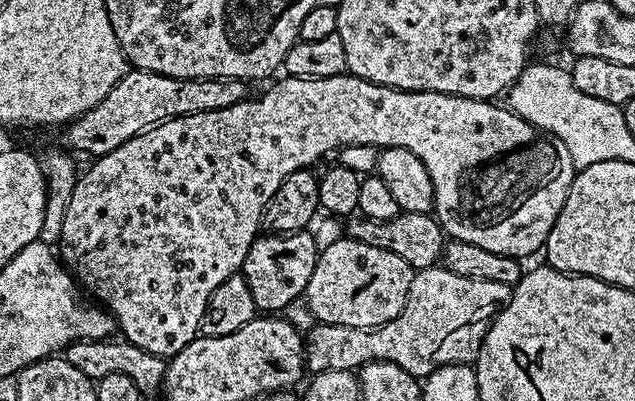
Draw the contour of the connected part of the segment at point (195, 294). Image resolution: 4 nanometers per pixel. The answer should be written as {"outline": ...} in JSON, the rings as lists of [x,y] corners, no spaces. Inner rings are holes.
{"outline":[[[349,74],[333,76],[332,78],[316,78],[315,80],[301,80],[295,76],[286,76],[281,79],[282,80],[276,81],[263,96],[258,96],[255,100],[253,100],[253,98],[247,98],[239,102],[236,106],[228,106],[224,110],[212,110],[211,112],[201,112],[200,114],[192,114],[191,116],[178,116],[174,120],[166,120],[162,124],[154,125],[153,128],[147,128],[145,132],[141,132],[138,136],[133,136],[128,142],[124,142],[124,146],[116,146],[116,150],[97,157],[97,159],[91,163],[94,165],[92,165],[83,176],[81,173],[81,175],[75,179],[72,198],[68,198],[68,206],[62,211],[64,214],[64,222],[63,232],[60,237],[60,243],[62,243],[60,259],[62,263],[70,269],[70,275],[78,281],[79,285],[81,285],[101,307],[105,308],[106,311],[113,316],[115,325],[120,329],[121,335],[128,343],[140,346],[140,350],[148,350],[148,354],[156,354],[163,358],[172,357],[180,350],[184,350],[184,348],[199,335],[202,327],[202,319],[204,318],[204,310],[208,306],[208,298],[212,298],[214,291],[217,290],[229,276],[235,275],[235,273],[241,269],[244,258],[252,246],[252,242],[260,235],[262,215],[266,212],[266,207],[272,198],[272,194],[276,194],[276,190],[280,190],[280,182],[284,182],[284,178],[288,178],[288,174],[292,174],[296,170],[314,166],[314,163],[316,163],[325,152],[331,151],[330,153],[333,153],[337,149],[346,147],[347,144],[371,144],[379,150],[383,148],[407,148],[408,150],[412,150],[412,154],[416,154],[416,158],[420,158],[420,162],[424,162],[424,168],[428,170],[428,176],[432,178],[432,184],[434,186],[434,206],[432,212],[438,223],[441,224],[442,231],[446,233],[447,237],[463,240],[464,242],[472,242],[475,246],[484,246],[484,250],[492,250],[492,254],[508,254],[509,256],[517,256],[519,258],[527,258],[526,256],[532,255],[533,252],[541,253],[543,251],[546,235],[552,230],[552,226],[560,214],[560,206],[564,206],[564,198],[568,198],[568,190],[572,186],[576,171],[574,163],[572,162],[572,154],[568,154],[568,146],[564,146],[564,142],[560,142],[560,138],[550,135],[549,132],[542,132],[536,126],[524,122],[524,118],[520,118],[515,112],[510,111],[509,107],[502,105],[501,108],[498,102],[491,102],[489,100],[473,100],[472,98],[453,96],[452,94],[444,94],[443,92],[405,92],[402,88],[389,88],[383,84],[373,84],[364,78],[351,76]]]}

